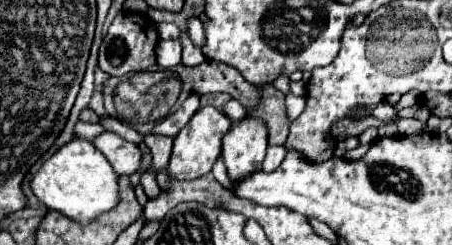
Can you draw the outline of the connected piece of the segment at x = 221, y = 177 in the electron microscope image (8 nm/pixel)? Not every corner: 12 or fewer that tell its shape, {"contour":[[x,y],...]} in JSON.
{"contour":[[221,156],[214,164],[214,178],[224,188],[233,192],[226,166]]}

